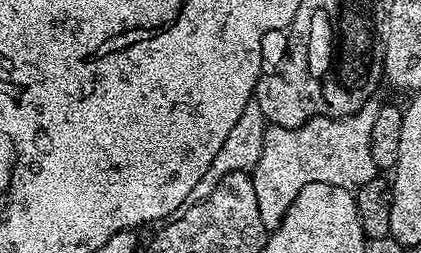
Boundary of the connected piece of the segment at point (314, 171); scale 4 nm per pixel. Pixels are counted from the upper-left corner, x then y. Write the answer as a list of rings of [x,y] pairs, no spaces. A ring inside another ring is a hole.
[[[372,97],[356,113],[346,117],[312,117],[298,128],[267,127],[263,150],[252,169],[252,183],[265,229],[280,226],[298,192],[312,183],[332,184],[355,191],[378,176],[369,152],[369,140],[381,101]]]

